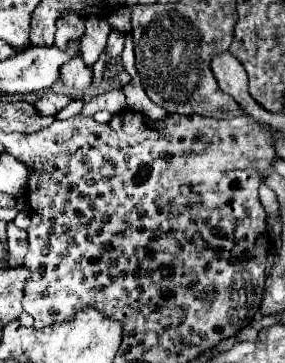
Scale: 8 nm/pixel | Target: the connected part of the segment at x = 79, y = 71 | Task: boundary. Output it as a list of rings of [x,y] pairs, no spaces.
[[[77,56],[71,58],[69,62],[65,62],[59,70],[59,80],[63,82],[63,86],[67,88],[77,88],[83,90],[91,84],[91,68],[85,66],[85,62]]]

